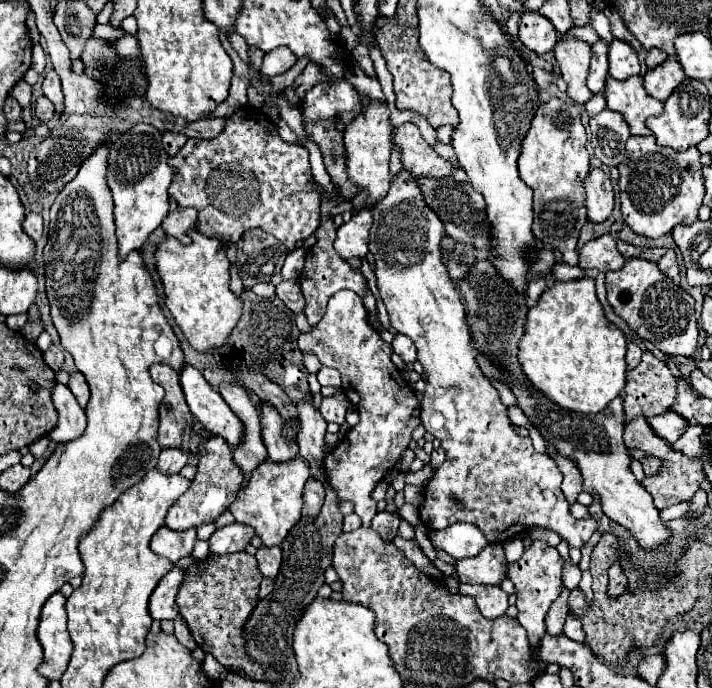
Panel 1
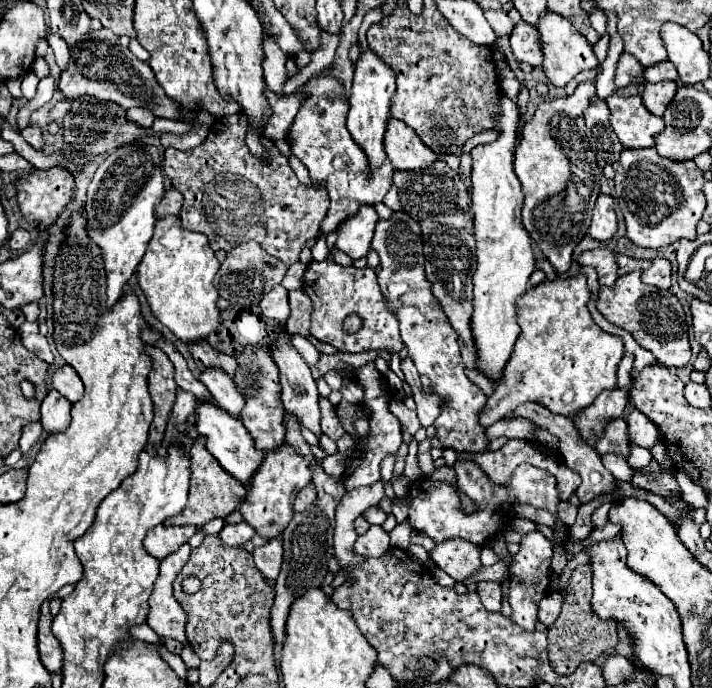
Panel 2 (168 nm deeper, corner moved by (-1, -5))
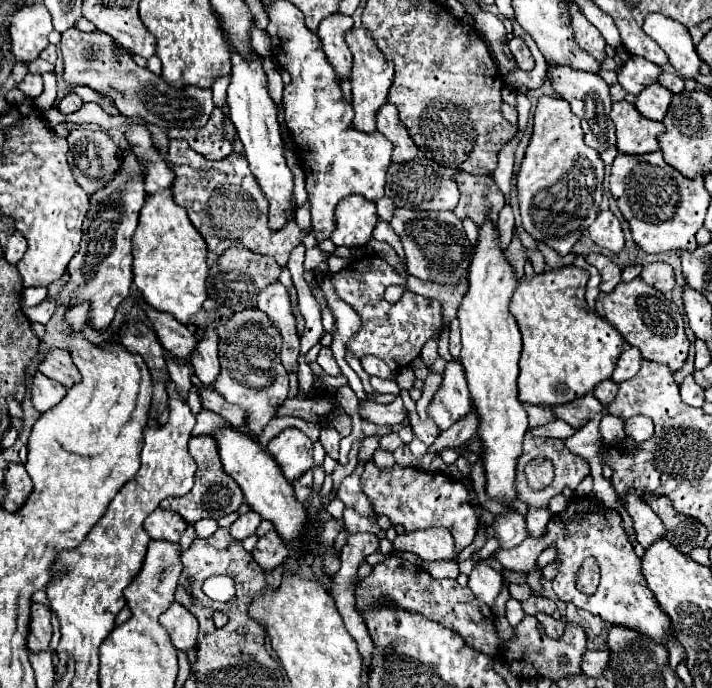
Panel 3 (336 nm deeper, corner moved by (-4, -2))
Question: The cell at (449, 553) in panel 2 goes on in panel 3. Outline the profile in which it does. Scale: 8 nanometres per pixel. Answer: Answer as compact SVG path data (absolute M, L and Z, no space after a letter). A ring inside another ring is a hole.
M431 526L427 530L415 530L399 534L393 540L395 550L407 550L421 560L453 560L453 536L443 526Z

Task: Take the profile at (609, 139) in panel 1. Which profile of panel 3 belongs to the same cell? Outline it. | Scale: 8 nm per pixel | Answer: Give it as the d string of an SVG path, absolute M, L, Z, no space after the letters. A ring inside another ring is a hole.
M547 62L547 78L551 80L553 90L571 104L573 114L577 114L581 118L585 144L597 152L603 152L607 148L615 148L615 126L609 118L611 96L609 96L607 82L597 74L573 70L569 66L559 66L559 64L551 64L551 62Z

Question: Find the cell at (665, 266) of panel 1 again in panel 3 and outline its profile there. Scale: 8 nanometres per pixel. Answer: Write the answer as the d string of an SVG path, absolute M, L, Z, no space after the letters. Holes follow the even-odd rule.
M655 262L643 268L641 272L641 280L645 280L647 284L655 286L659 292L667 294L673 290L675 286L675 276L673 276L673 268L665 262Z

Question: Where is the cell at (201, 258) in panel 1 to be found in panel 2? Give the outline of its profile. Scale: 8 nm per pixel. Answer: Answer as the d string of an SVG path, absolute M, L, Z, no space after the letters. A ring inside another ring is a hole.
M178 217L156 221L154 237L138 265L138 281L148 297L152 313L186 345L206 339L222 325L218 309L220 295L214 287L214 275L218 269L220 261L208 245L206 235L182 229Z

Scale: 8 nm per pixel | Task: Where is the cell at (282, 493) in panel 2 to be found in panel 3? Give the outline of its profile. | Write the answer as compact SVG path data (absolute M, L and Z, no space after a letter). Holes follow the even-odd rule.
M285 428L267 444L267 450L289 482L313 468L313 442L297 428Z

